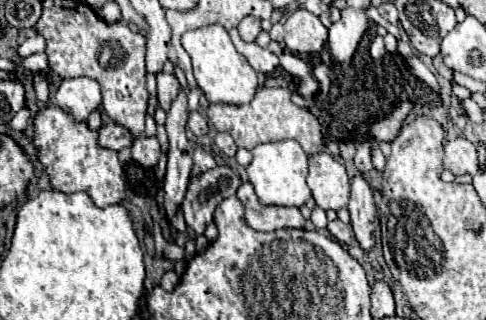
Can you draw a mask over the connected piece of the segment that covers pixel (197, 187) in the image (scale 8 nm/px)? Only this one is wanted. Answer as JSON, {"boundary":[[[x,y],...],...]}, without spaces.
{"boundary":[[[214,167],[190,181],[186,199],[182,203],[182,213],[186,225],[192,227],[194,235],[202,235],[212,223],[212,213],[216,205],[234,195],[240,187],[240,177],[230,167]]]}

